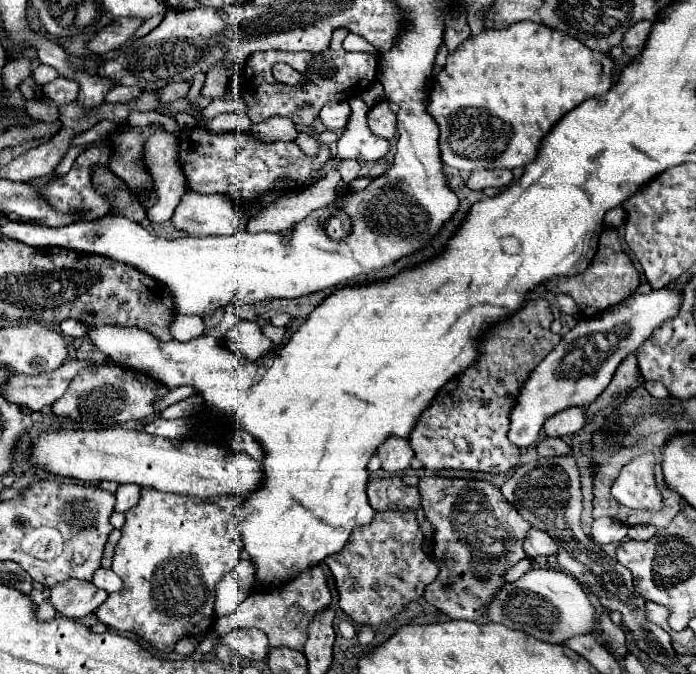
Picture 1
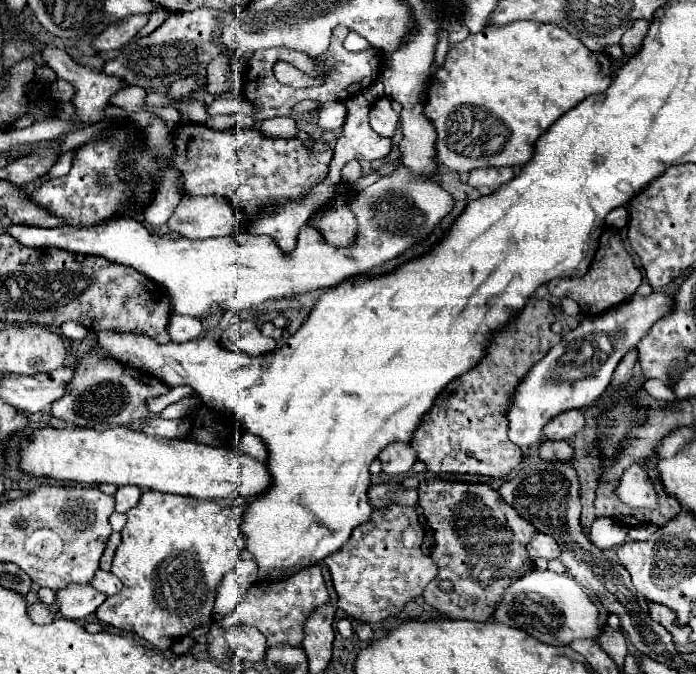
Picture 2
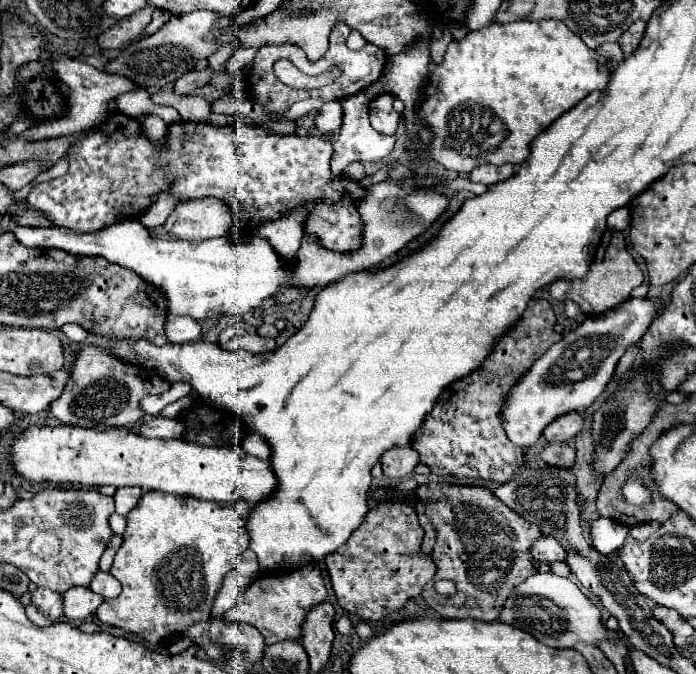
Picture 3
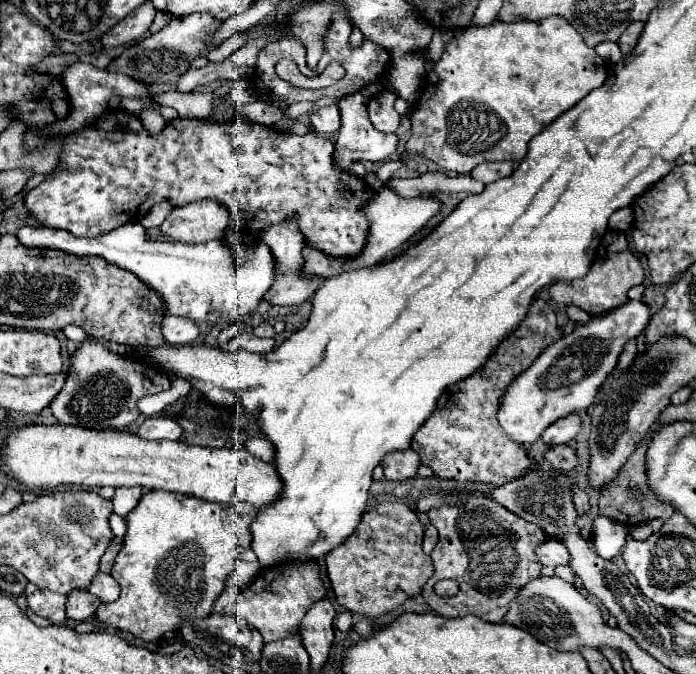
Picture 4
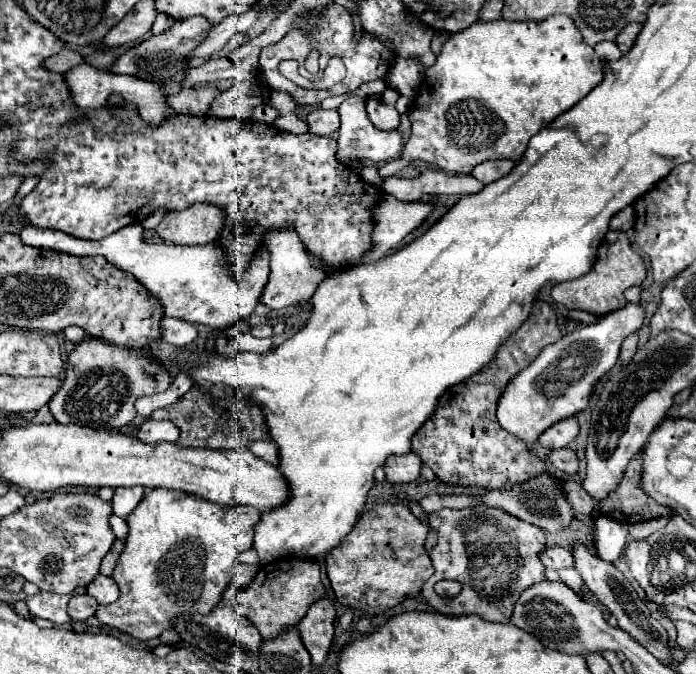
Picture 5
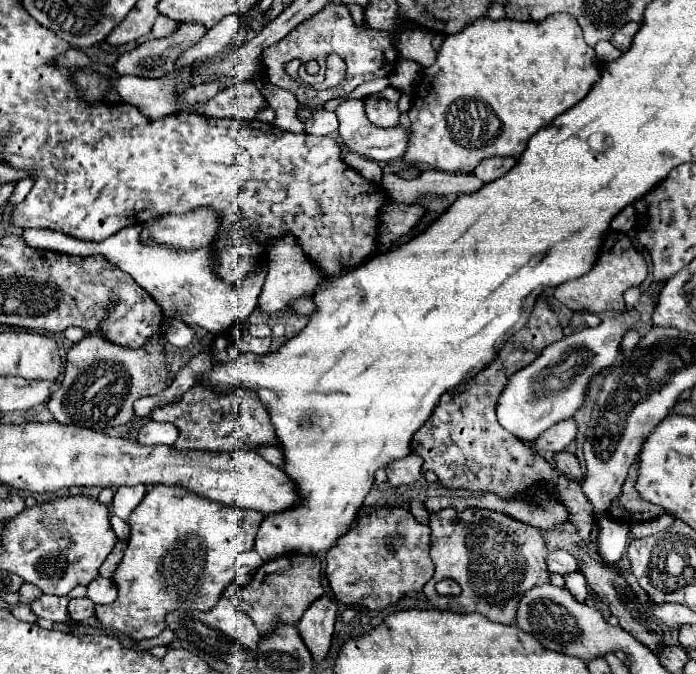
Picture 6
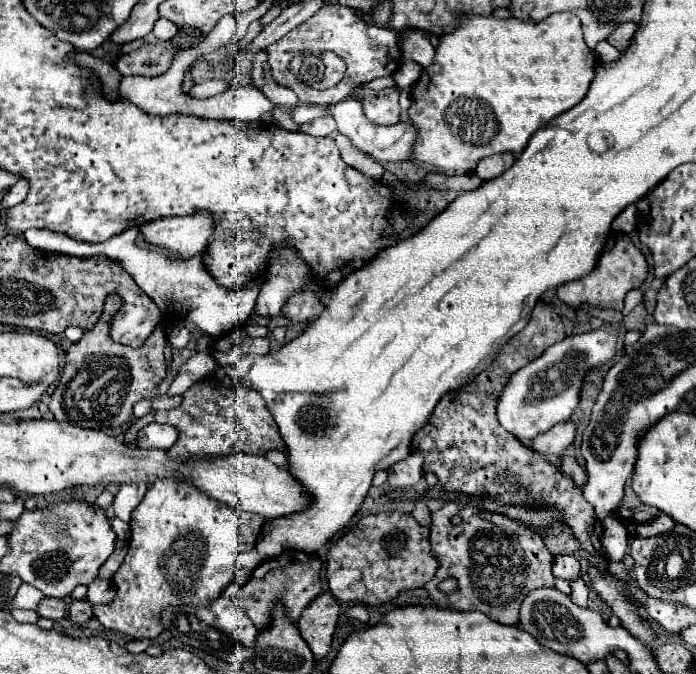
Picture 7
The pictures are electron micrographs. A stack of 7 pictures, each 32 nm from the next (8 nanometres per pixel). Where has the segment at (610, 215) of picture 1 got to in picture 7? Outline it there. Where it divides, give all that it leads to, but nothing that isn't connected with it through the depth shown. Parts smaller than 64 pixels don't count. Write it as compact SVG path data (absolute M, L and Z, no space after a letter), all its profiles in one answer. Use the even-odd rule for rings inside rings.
M632 204L632 206L624 208L624 210L616 216L616 220L612 222L612 228L614 228L616 232L624 232L624 234L634 232L634 230L636 230L636 206Z

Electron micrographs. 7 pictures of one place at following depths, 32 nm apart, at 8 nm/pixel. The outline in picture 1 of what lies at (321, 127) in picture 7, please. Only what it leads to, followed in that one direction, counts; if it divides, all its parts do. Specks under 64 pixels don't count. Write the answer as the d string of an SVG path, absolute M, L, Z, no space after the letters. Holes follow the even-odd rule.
M328 102L320 110L320 120L328 130L342 130L348 124L350 104L348 102Z

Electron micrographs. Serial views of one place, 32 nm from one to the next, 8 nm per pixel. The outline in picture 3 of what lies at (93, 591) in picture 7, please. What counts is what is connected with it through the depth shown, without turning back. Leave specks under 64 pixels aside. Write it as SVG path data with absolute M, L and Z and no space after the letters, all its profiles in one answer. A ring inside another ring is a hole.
M96 572L96 576L90 582L90 588L94 592L100 592L106 600L120 594L120 582L110 572Z

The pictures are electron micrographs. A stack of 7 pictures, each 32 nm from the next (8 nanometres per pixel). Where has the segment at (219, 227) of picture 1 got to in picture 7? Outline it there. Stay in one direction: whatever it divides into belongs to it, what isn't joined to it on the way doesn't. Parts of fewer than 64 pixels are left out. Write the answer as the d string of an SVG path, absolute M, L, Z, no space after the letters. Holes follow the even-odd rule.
M194 212L194 216L170 216L140 226L146 240L158 248L168 248L178 256L192 256L204 250L212 236L212 216Z

